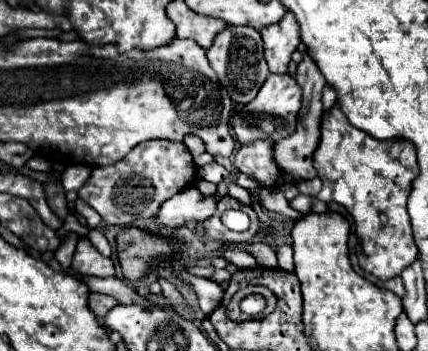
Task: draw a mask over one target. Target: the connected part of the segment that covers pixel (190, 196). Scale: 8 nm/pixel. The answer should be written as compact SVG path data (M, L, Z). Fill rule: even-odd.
M187 186L185 190L161 204L161 210L157 214L159 224L175 228L183 226L189 220L203 222L216 211L217 203L217 195L203 196L195 186Z

